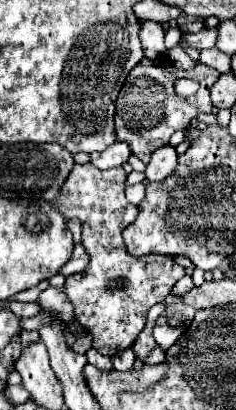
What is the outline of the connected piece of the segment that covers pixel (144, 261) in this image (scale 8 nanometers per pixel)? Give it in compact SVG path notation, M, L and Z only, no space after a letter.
M76 163L62 185L62 191L52 201L66 219L76 217L82 223L82 245L90 263L82 273L66 277L64 291L74 303L76 319L94 335L94 347L106 357L132 347L146 323L148 309L164 301L172 287L186 275L184 267L174 263L168 255L132 257L126 251L122 229L138 215L138 207L128 203L124 189L126 171L122 167L98 171L92 163Z

